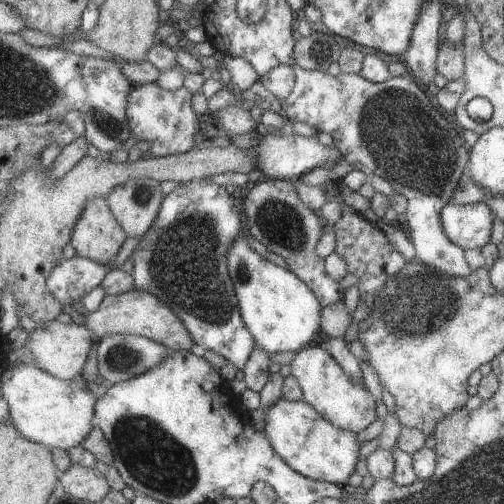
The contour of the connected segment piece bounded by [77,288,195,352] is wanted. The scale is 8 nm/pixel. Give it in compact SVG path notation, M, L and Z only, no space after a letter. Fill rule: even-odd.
M135 288L119 295L106 295L96 311L87 311L83 307L77 307L77 310L83 314L85 325L98 338L110 334L138 335L176 352L192 351L194 347L195 342L184 322L162 300L144 290Z

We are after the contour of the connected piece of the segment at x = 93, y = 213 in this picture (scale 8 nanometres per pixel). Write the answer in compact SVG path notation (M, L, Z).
M94 196L86 202L74 224L72 244L76 256L106 263L118 255L127 236L106 198Z

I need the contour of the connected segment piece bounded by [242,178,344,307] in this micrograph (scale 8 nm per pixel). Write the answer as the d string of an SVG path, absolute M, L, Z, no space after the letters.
M264 178L257 181L244 199L242 209L247 216L246 229L256 240L266 246L269 252L282 256L300 280L318 297L320 306L336 304L344 299L340 282L330 278L324 269L324 260L316 253L316 244L324 233L324 221L317 210L310 210L289 179Z

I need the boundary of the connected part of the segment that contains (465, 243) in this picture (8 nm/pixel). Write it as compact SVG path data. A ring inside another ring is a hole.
M484 200L476 204L448 204L440 212L446 236L465 250L490 243L495 218L496 214Z

